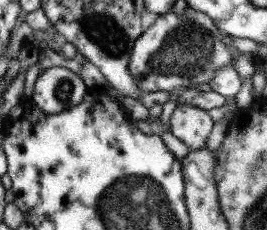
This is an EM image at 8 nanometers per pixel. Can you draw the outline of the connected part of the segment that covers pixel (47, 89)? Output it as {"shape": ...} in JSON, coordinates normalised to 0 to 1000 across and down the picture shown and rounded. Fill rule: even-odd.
{"shape":[[[195,291],[139,335],[120,430],[172,500],[217,500],[311,448],[337,391],[277,309]]]}

